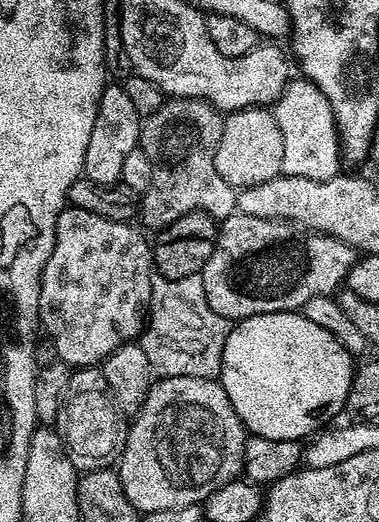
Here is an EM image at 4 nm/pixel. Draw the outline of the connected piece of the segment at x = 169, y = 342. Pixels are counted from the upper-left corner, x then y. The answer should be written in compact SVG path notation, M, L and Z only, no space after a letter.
M159 276L153 277L152 299L138 345L157 375L165 378L216 378L230 329L229 319L218 316L218 312L211 310L203 296L197 297L196 306L183 306L180 303L180 289L181 283L169 282Z

